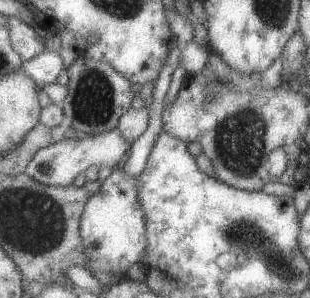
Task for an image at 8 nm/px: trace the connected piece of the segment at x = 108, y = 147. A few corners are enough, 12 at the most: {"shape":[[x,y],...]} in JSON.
{"shape":[[120,129],[37,152],[29,176],[66,187],[91,166],[114,168],[131,142]]}

